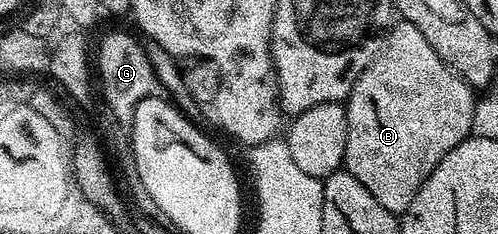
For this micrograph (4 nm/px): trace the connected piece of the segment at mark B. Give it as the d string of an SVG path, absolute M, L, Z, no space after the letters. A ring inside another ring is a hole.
M398 21L388 31L385 49L355 80L344 103L347 112L344 169L383 208L400 216L415 200L427 176L435 172L439 160L470 137L476 106L474 87L467 85L440 58L415 24Z

